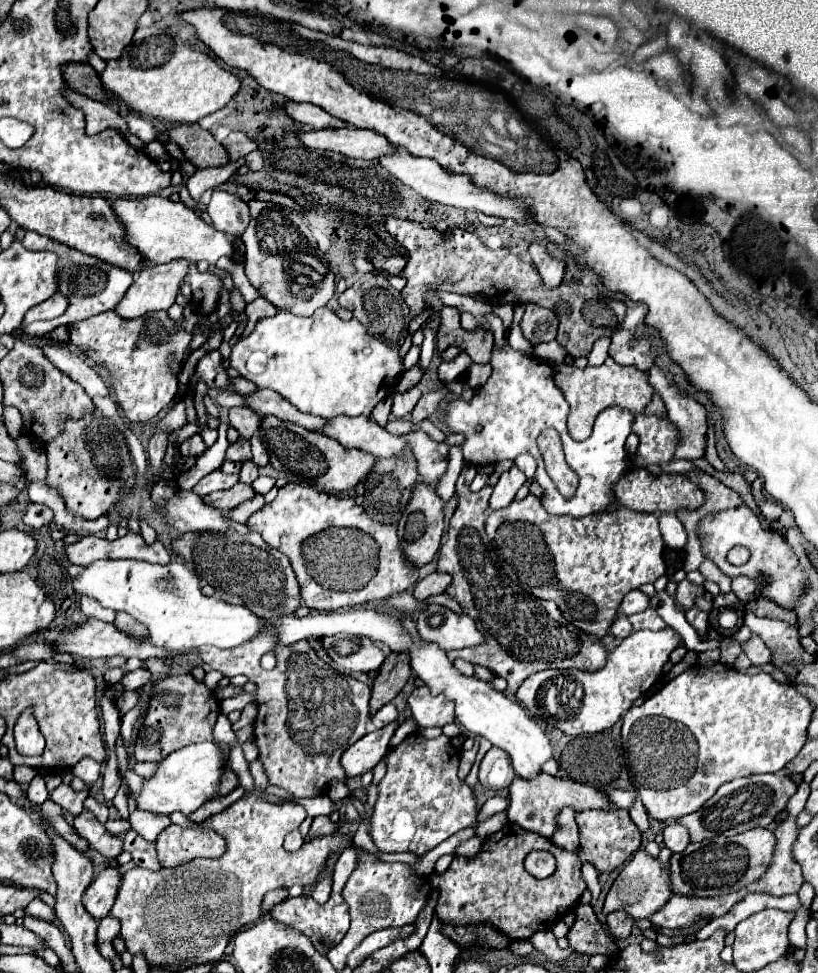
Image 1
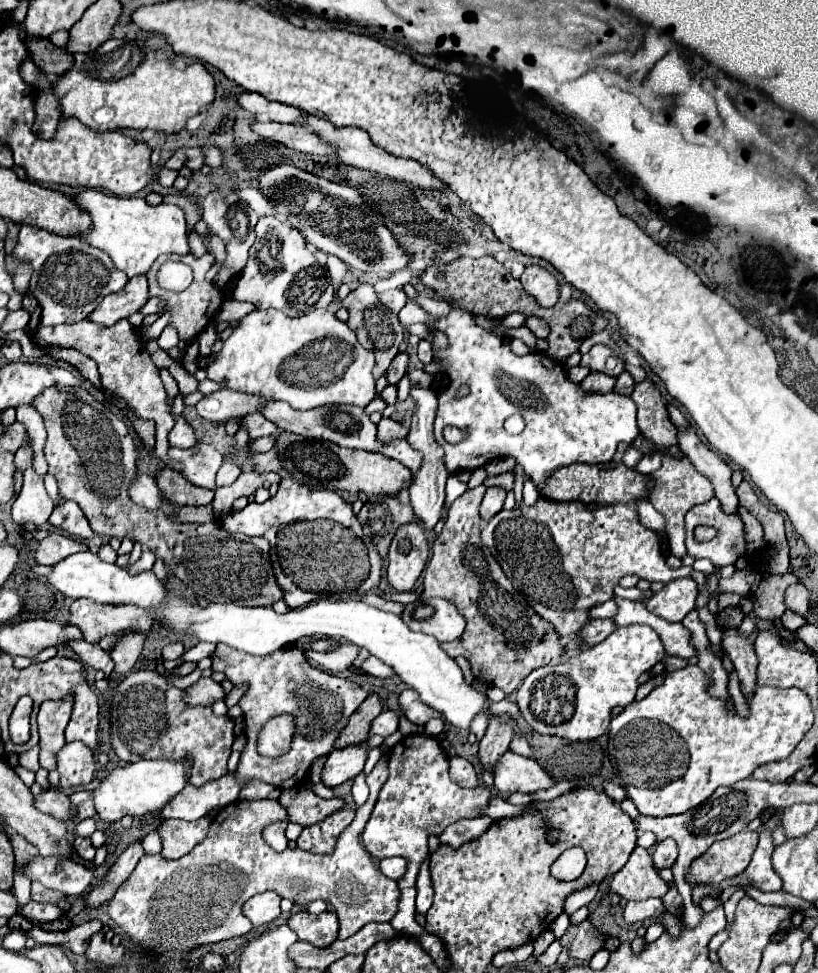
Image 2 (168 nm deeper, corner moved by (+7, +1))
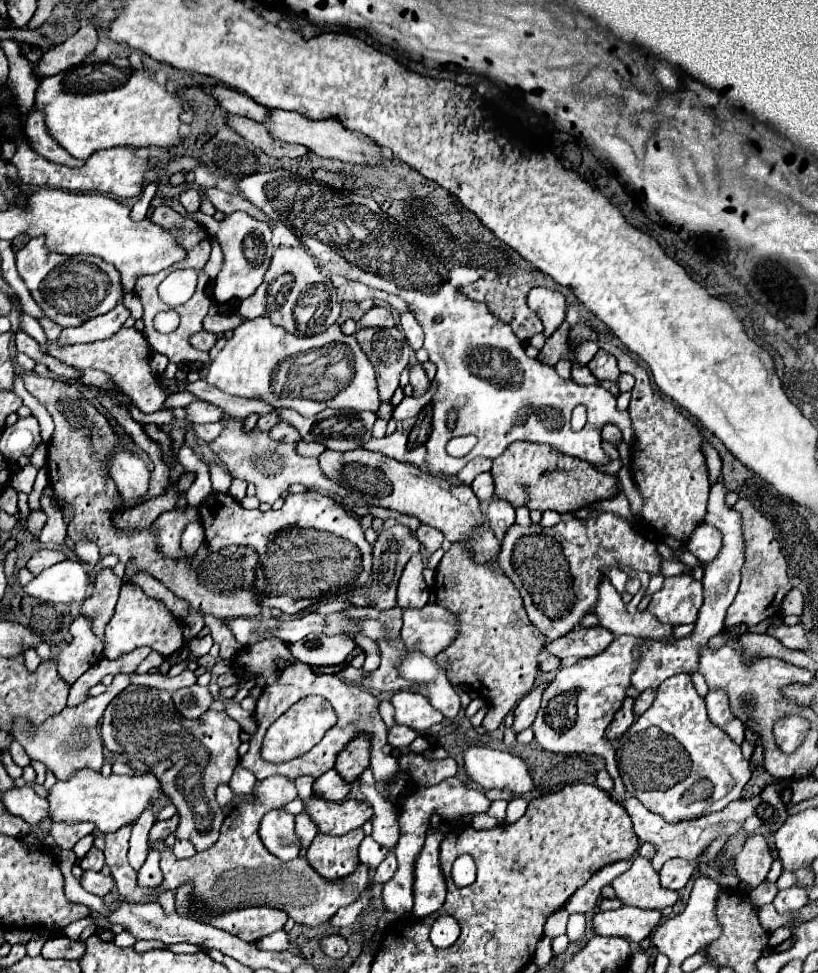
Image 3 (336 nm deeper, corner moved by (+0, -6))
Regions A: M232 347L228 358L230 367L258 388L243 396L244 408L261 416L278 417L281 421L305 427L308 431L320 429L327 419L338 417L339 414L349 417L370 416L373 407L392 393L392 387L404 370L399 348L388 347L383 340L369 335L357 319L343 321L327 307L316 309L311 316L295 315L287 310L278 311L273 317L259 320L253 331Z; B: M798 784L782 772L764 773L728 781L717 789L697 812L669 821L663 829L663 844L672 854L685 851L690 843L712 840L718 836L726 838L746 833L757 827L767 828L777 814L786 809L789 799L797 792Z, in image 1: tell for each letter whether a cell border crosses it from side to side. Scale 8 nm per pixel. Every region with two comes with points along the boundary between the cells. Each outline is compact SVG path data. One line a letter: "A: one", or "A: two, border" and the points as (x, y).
A: two, border (258, 388), (270, 388), (286, 398), (299, 410), (326, 419)
B: two, border (674, 821), (686, 828), (690, 842)

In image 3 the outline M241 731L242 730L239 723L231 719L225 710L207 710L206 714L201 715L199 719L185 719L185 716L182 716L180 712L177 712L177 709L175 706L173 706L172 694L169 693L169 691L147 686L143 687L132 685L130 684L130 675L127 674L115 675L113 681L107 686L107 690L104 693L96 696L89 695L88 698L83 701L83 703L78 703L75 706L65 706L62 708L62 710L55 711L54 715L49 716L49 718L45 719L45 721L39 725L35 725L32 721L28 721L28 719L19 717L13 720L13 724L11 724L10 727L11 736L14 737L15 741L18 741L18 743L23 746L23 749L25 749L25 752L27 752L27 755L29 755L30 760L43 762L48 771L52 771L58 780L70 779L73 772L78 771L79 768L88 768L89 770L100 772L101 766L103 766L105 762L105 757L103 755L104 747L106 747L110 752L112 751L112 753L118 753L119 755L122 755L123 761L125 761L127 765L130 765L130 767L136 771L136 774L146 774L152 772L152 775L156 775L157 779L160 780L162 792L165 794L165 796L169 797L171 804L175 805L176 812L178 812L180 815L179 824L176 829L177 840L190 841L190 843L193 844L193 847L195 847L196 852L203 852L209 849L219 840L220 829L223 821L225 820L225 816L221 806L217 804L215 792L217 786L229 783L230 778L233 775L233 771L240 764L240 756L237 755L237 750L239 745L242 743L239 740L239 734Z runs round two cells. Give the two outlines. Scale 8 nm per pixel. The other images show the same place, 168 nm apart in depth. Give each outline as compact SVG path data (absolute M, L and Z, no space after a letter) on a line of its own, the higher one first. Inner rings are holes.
M115 675L104 693L96 696L89 695L83 703L75 706L65 706L62 710L55 711L54 715L49 716L39 725L35 725L23 717L14 719L10 727L10 734L23 746L30 760L43 762L48 771L52 771L58 780L70 779L73 772L78 771L79 768L100 772L101 766L105 762L104 743L102 743L102 735L99 730L100 720L107 705L128 685L130 685L130 675Z
M128 685L107 705L99 724L102 743L112 753L122 755L123 761L136 771L136 774L152 772L160 780L162 792L169 797L180 815L176 829L177 840L187 840L193 844L196 852L203 852L217 843L220 829L225 820L222 808L217 804L215 792L217 786L228 784L233 771L240 764L237 750L241 741L241 727L223 711L207 710L199 719L185 719L173 706L169 691L152 687Z

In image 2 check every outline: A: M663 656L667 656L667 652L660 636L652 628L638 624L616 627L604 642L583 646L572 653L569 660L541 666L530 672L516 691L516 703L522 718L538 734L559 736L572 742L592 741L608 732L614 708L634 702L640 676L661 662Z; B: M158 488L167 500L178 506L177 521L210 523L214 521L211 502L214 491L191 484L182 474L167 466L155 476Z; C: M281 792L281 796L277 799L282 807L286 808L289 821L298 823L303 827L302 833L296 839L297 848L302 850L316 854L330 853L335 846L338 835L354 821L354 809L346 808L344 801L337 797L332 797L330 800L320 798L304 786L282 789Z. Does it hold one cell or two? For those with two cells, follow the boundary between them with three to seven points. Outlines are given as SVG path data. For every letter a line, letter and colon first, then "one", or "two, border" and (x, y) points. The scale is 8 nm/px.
A: one
B: two, border (209, 505), (184, 505), (178, 508)
C: two, border (344, 807), (337, 809), (315, 823), (303, 827)

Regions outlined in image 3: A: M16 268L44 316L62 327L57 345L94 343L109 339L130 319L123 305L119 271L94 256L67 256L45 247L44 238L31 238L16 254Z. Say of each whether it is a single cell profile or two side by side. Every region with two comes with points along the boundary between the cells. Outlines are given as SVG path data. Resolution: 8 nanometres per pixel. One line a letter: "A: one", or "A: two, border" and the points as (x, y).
A: two, border (121, 301), (110, 310), (89, 318), (78, 326), (62, 328)

